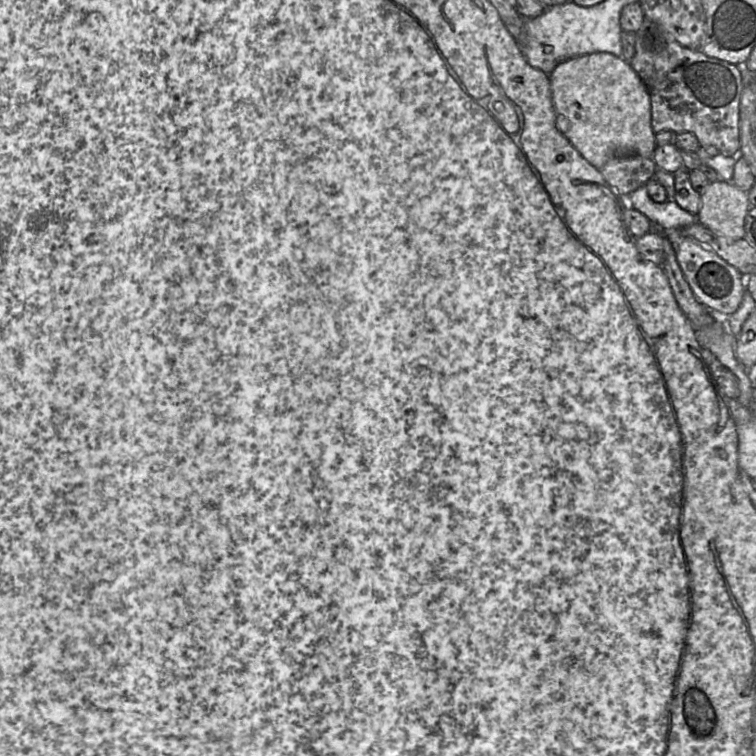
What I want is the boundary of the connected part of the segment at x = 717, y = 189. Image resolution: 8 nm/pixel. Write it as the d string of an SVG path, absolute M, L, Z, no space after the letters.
M716 181L709 183L701 196L701 206L696 214L698 222L712 232L731 239L745 236L745 216L749 210L748 192L741 191L731 182Z

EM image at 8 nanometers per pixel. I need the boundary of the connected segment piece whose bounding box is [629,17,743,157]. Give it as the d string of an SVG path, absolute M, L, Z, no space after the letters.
M646 17L635 32L635 54L629 63L649 92L651 126L655 134L663 130L674 134L691 132L697 137L700 147L711 145L725 156L740 157L740 98L743 80L737 65L709 57L700 49L683 47L667 30Z

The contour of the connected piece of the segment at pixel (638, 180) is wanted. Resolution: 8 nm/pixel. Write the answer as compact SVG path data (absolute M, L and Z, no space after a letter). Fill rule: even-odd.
M630 155L609 160L600 170L607 185L620 196L646 185L656 171L652 157Z

